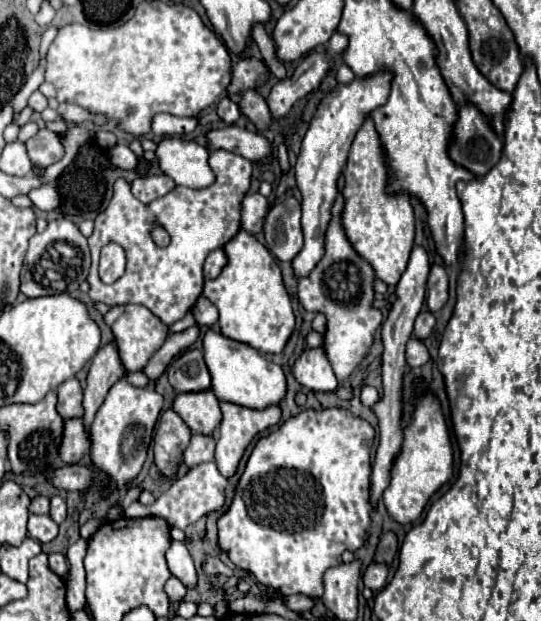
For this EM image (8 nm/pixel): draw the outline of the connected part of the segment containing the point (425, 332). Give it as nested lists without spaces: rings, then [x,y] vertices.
[[[421,312],[415,320],[415,330],[413,330],[413,336],[419,338],[419,340],[425,340],[429,338],[429,334],[433,332],[433,326],[435,326],[435,318],[431,312]]]

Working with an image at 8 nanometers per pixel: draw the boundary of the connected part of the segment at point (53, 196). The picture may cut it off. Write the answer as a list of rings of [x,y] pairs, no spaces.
[[[43,184],[41,188],[31,190],[29,198],[43,212],[51,212],[51,210],[55,210],[59,206],[59,194],[57,194],[57,190],[55,190],[53,184]]]

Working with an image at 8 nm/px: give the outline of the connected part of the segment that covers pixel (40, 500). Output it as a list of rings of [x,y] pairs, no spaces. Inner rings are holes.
[[[37,496],[31,500],[29,510],[33,514],[49,514],[49,498],[47,496]]]

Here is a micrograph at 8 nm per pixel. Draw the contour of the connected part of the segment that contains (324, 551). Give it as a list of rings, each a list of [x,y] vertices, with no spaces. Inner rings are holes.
[[[345,408],[305,410],[289,418],[279,430],[261,438],[251,452],[247,468],[237,484],[229,510],[219,518],[219,546],[235,566],[251,572],[263,586],[279,594],[303,594],[321,598],[323,572],[341,564],[345,550],[355,552],[367,538],[371,524],[369,476],[373,426]]]

